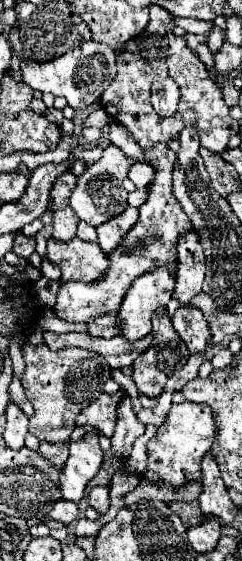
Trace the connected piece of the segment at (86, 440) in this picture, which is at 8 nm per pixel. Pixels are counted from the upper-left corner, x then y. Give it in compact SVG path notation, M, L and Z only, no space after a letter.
M88 432L80 440L70 442L70 456L60 470L60 490L64 500L80 502L86 484L96 476L102 464L102 448L98 434Z

